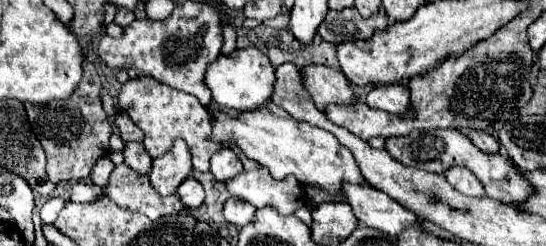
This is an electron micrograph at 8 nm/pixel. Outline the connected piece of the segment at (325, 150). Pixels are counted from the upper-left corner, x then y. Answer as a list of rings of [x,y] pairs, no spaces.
[[[274,103],[258,107],[260,111],[242,111],[236,117],[212,109],[210,105],[206,109],[212,121],[210,141],[220,145],[236,145],[248,159],[268,167],[274,179],[294,175],[300,183],[318,185],[332,195],[342,195],[342,183],[364,183],[354,157],[338,143],[338,139],[334,139],[334,135],[322,131],[320,127],[310,127],[308,123],[298,123],[298,119],[290,119],[290,115]]]

